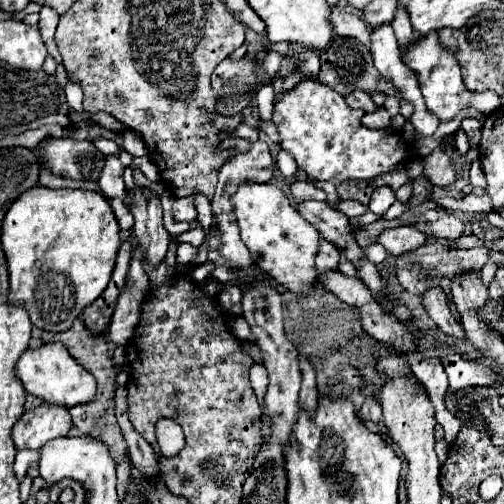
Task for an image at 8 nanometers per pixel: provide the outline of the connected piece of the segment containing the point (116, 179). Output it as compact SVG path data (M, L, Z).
M118 154L116 156L106 156L104 168L102 168L100 180L98 180L102 194L106 194L108 198L120 198L120 200L124 200L126 186L124 186L122 174L124 174L124 166L122 166Z

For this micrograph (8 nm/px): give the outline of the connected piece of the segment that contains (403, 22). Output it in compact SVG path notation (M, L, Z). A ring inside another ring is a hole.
M396 8L396 18L392 20L392 26L394 26L396 38L398 38L398 42L400 42L402 46L414 40L414 30L412 30L412 24L408 22L408 12L406 12L406 10Z

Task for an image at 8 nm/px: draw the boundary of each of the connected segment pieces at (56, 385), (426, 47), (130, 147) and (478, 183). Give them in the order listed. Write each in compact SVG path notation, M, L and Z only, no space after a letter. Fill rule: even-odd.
M52 342L42 344L36 350L26 350L18 364L16 364L16 376L24 384L26 392L44 398L48 404L60 404L60 406L76 406L90 402L96 396L96 380L90 372L86 372L66 350L64 344Z
M436 32L428 34L428 38L416 38L416 46L412 46L412 50L402 50L402 58L410 70L416 70L416 76L420 78L420 90L422 90L422 96L426 100L428 110L434 116L438 116L442 122L454 118L462 108L472 106L480 112L490 114L494 108L502 106L500 96L494 92L476 94L476 92L466 90L462 76L460 76L460 66L456 62L456 56L450 50L446 50L446 46L440 46Z
M126 130L124 132L124 146L126 150L132 154L132 156L146 156L146 146L144 146L144 140L134 134L132 130Z
M478 160L472 162L470 166L470 184L474 188L484 188L486 190L486 178L484 178L484 172L482 172L482 166Z

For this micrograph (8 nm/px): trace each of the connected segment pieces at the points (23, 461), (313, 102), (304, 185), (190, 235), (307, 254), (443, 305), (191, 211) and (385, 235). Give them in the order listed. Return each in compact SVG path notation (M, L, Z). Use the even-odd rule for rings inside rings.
M19 450L15 463L14 463L14 473L19 483L23 480L23 478L27 475L27 470L30 467L32 462L36 462L38 460L38 450Z
M302 80L274 104L272 120L282 136L282 150L290 152L296 158L298 168L306 170L316 180L328 180L332 184L368 180L392 172L402 162L418 158L418 154L412 152L412 142L402 136L402 130L370 130L360 122L364 114L364 110L352 110L342 94L330 90L322 82Z
M296 182L292 184L292 194L294 194L294 200L326 200L326 194L324 190L312 186L310 182Z
M197 225L190 231L181 233L177 236L178 245L186 241L189 241L189 243L196 248L200 247L204 242L204 232L202 228Z
M246 182L232 196L232 202L236 206L234 212L238 216L242 240L256 266L286 290L308 296L316 288L318 270L314 258L320 246L320 234L312 230L312 224L304 222L288 196L274 184Z
M440 286L424 290L422 292L422 302L424 302L424 308L426 308L428 316L434 320L434 324L444 334L456 338L458 342L464 342L466 340L462 326L450 314L450 308L448 308L448 302L446 302L446 294L444 294L444 290Z
M186 196L186 198L176 198L174 206L172 206L174 218L178 222L194 222L196 220L196 206L194 206L194 198Z
M400 226L400 228L392 228L392 230L386 230L380 234L378 242L394 256L398 254L404 254L404 252L410 252L410 250L416 250L420 248L422 244L426 244L426 234L412 228L412 226Z

